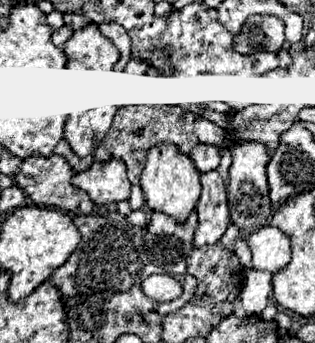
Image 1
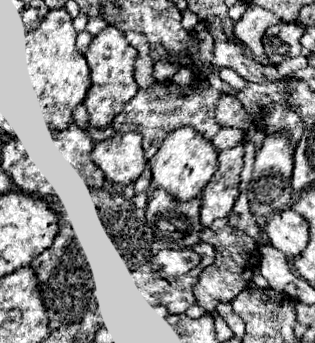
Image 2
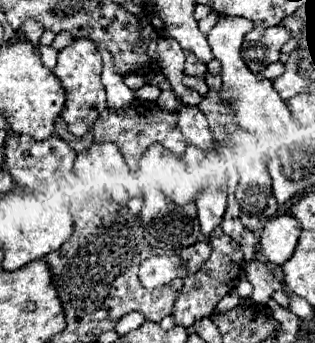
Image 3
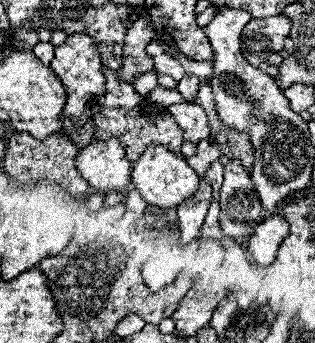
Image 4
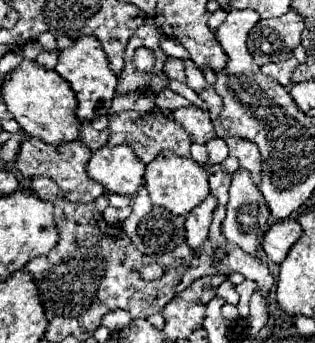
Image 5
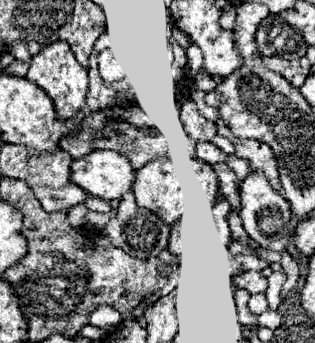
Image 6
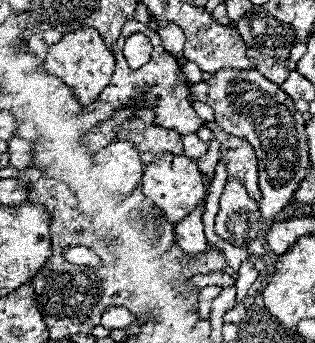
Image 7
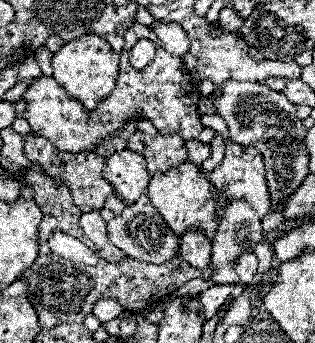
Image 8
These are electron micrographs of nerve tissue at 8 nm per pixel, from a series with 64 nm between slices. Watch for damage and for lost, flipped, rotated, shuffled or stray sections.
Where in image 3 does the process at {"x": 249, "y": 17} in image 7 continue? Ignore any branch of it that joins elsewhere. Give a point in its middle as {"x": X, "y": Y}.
{"x": 261, "y": 46}

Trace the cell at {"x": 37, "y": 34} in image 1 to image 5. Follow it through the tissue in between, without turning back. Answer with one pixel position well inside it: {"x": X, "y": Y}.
{"x": 45, "y": 106}

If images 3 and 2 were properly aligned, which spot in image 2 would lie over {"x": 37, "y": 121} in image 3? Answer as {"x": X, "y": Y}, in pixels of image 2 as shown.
{"x": 60, "y": 111}

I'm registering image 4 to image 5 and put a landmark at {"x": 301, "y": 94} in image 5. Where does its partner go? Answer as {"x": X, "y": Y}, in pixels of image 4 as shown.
{"x": 292, "y": 91}

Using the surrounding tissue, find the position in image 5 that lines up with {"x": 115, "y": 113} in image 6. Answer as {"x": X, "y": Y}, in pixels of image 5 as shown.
{"x": 139, "y": 109}

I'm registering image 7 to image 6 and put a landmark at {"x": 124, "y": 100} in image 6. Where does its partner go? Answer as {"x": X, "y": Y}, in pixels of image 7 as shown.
{"x": 143, "y": 89}

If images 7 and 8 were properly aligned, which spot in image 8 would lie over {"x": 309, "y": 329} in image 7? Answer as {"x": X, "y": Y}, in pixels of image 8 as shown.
{"x": 314, "y": 335}

